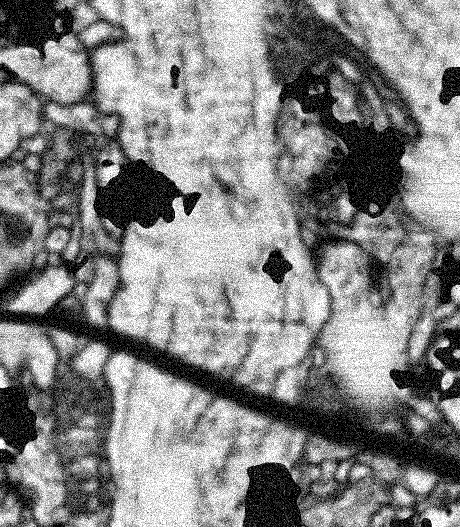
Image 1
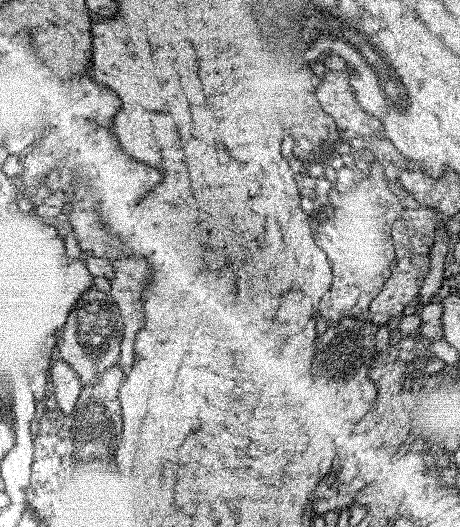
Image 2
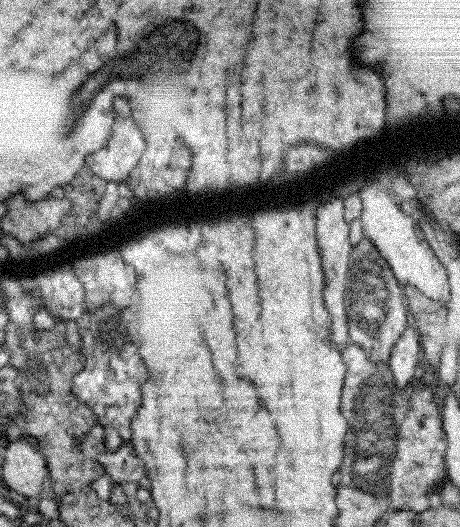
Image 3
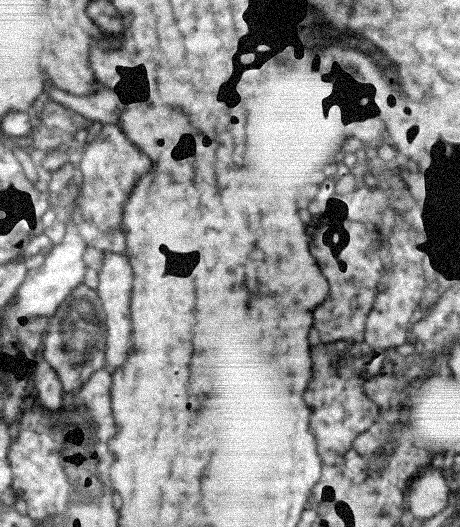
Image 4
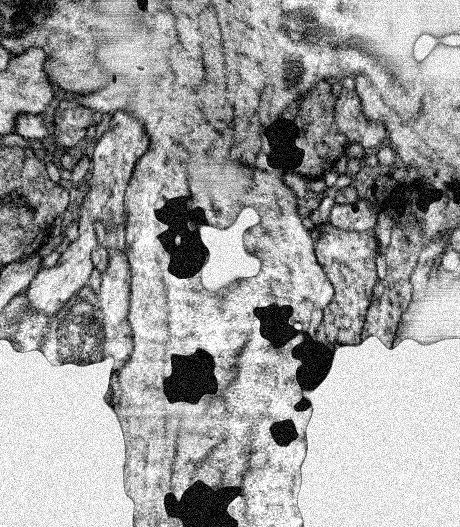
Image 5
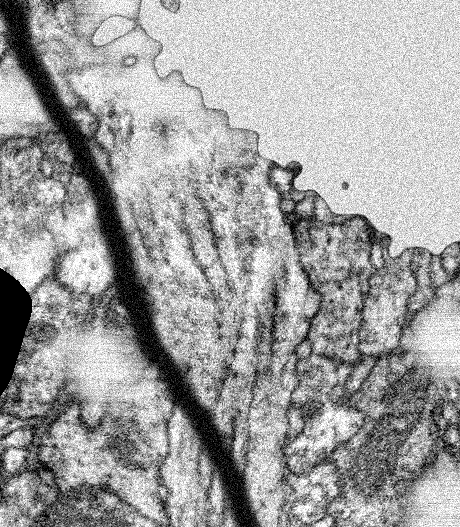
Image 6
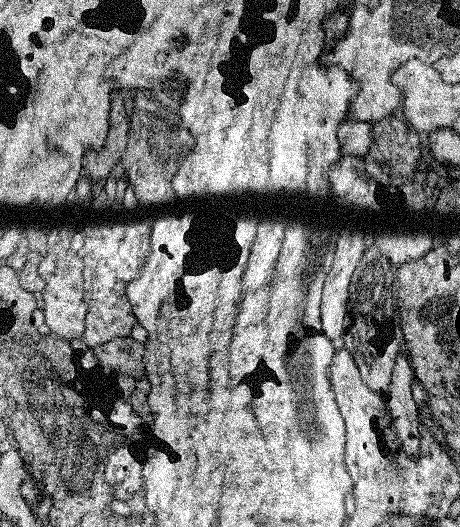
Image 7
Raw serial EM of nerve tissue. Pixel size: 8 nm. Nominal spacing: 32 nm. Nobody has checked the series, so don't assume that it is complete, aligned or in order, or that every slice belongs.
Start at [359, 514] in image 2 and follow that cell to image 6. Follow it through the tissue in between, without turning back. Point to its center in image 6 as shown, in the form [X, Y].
[325, 525]

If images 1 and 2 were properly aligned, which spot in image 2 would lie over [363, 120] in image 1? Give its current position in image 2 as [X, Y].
[359, 96]

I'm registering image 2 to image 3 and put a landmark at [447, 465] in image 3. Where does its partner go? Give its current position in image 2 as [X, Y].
[28, 496]

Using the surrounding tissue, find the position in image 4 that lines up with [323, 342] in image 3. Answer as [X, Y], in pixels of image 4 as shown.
[129, 363]

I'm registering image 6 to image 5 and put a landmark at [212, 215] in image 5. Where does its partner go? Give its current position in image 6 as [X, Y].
[206, 221]

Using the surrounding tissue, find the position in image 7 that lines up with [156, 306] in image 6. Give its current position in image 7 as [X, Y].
[310, 239]

